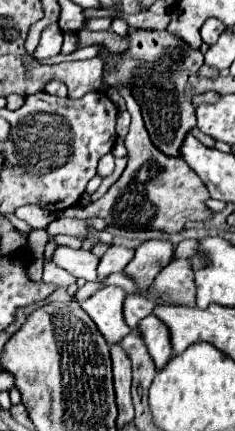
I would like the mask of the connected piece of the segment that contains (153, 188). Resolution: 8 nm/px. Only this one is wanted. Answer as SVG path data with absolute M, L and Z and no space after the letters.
M117 87L121 97L127 103L127 111L131 113L131 127L125 137L125 145L129 151L129 163L123 171L123 175L111 185L111 189L97 199L95 203L89 203L85 207L71 207L65 211L69 217L89 219L89 217L103 217L109 225L129 231L141 231L141 229L161 229L167 233L179 233L185 223L187 215L189 221L203 221L211 217L211 211L205 207L205 201L209 199L209 191L205 183L187 167L187 163L179 157L169 159L169 155L163 155L161 151L155 151L145 125L141 117L141 109L131 95L127 87Z

